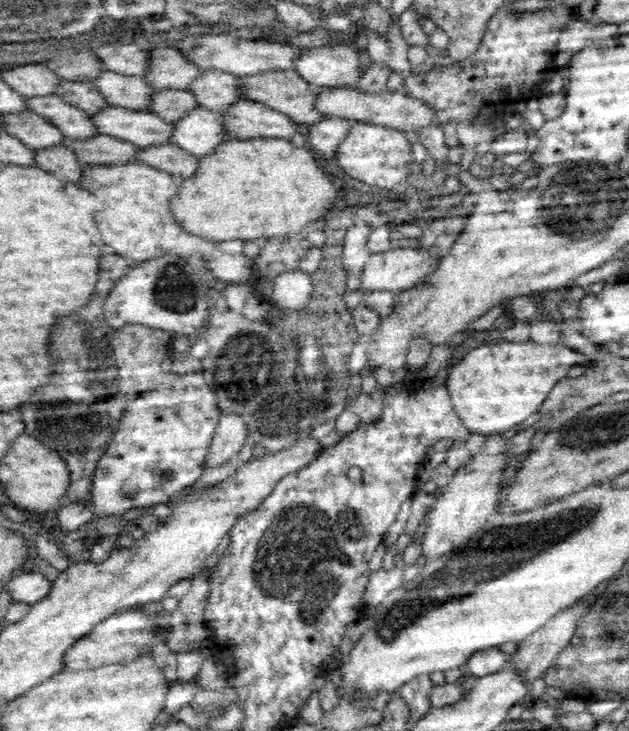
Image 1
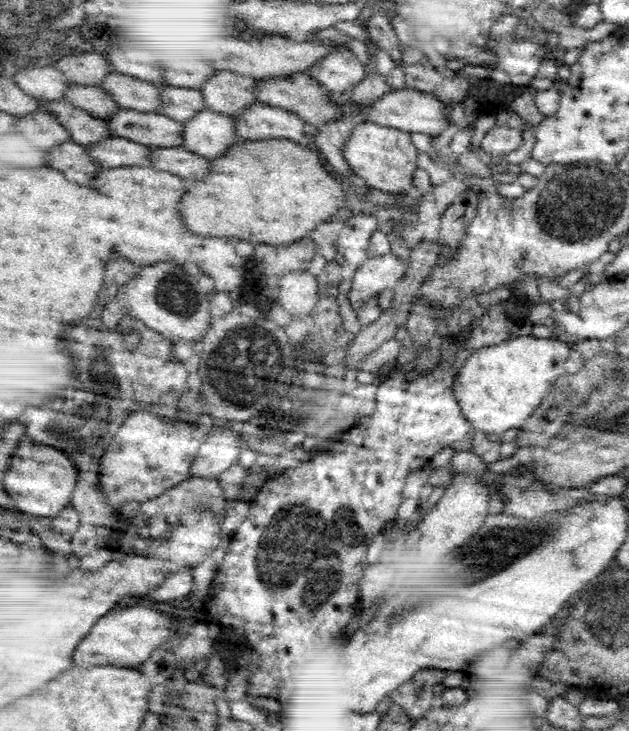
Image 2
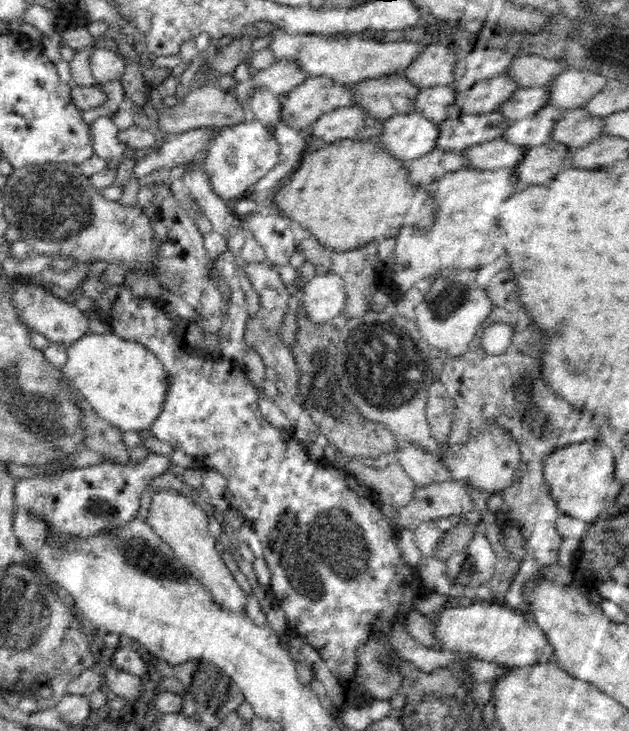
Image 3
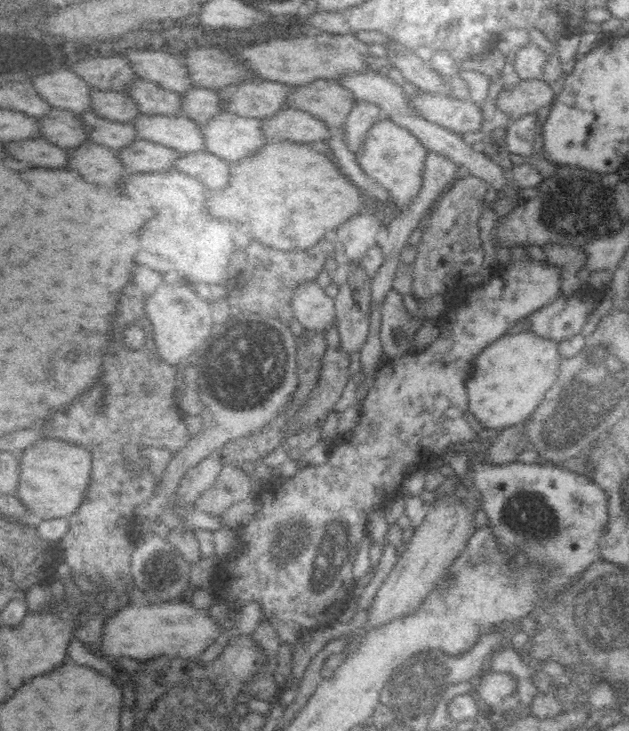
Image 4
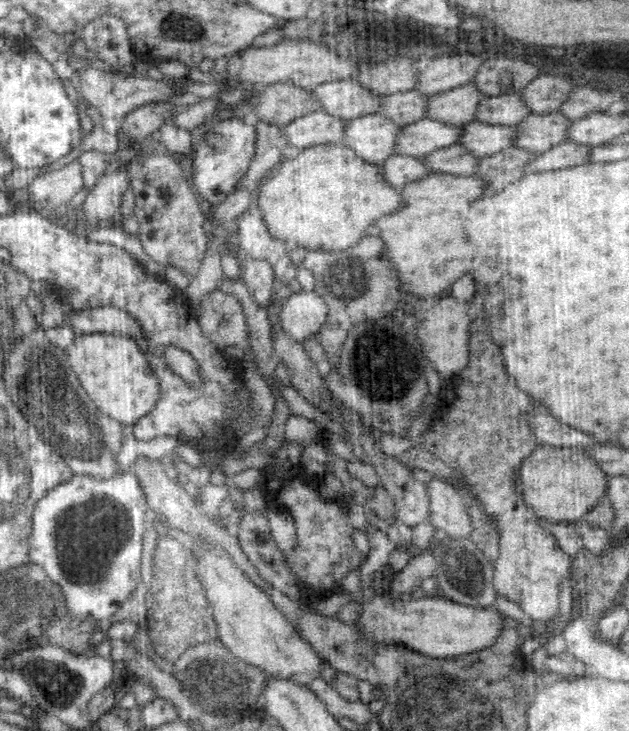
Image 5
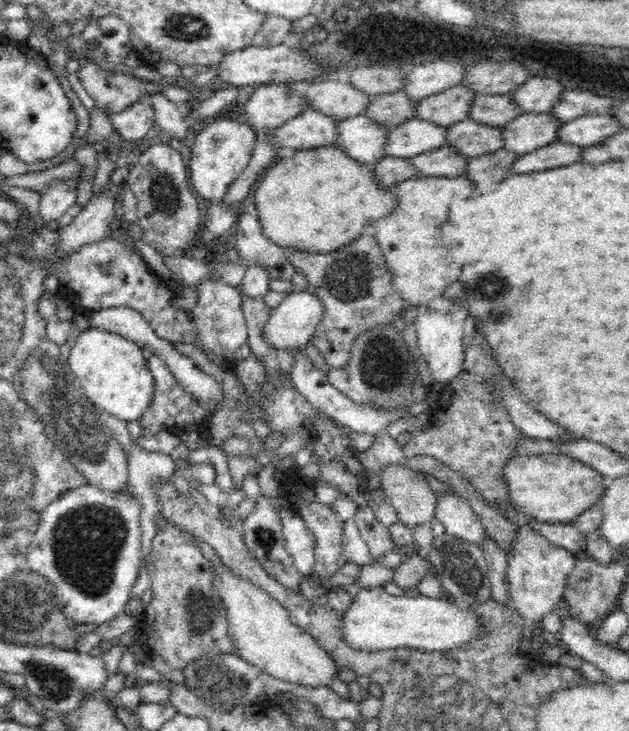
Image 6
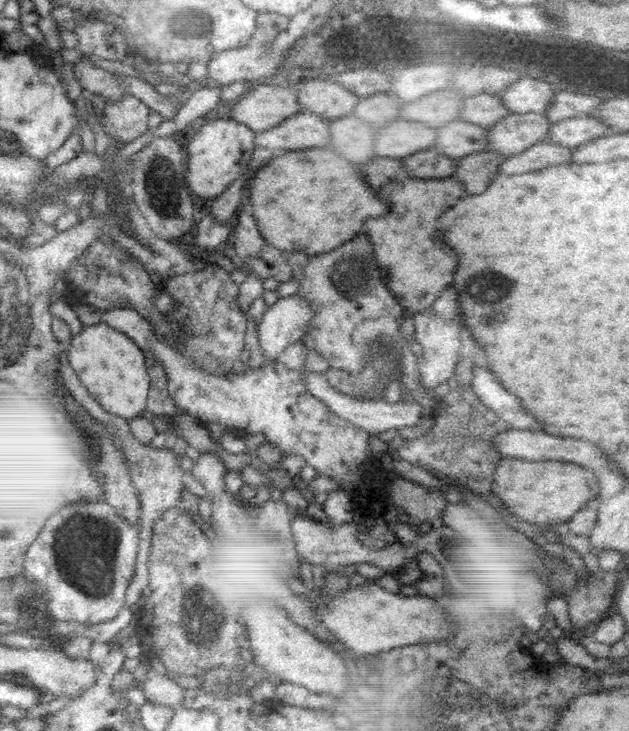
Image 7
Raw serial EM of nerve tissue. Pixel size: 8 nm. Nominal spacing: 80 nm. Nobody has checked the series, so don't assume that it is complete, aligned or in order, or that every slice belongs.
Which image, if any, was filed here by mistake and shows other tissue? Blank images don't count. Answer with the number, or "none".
none

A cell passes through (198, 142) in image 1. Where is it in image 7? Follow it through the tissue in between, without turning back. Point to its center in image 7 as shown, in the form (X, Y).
(350, 138)

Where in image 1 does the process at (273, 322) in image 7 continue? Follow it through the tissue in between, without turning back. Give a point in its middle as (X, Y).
(292, 289)

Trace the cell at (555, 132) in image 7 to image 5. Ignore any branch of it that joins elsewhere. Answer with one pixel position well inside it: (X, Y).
(594, 130)

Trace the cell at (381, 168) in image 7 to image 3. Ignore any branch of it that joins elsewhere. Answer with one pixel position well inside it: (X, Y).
(432, 165)

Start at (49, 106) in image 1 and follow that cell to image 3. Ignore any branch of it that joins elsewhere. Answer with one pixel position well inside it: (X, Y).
(531, 132)

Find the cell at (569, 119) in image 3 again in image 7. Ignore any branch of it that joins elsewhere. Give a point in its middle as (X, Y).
(513, 134)

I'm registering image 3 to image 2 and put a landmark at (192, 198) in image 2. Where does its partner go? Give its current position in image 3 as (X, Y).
(436, 198)

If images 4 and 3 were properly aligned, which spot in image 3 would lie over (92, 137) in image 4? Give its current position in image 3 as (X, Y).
(536, 137)

